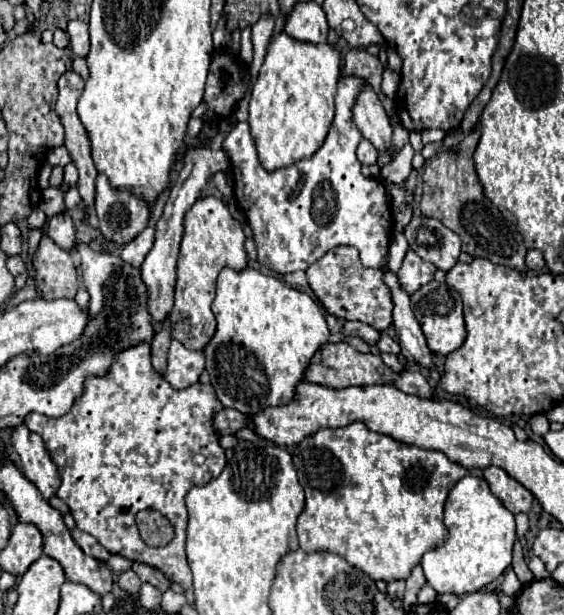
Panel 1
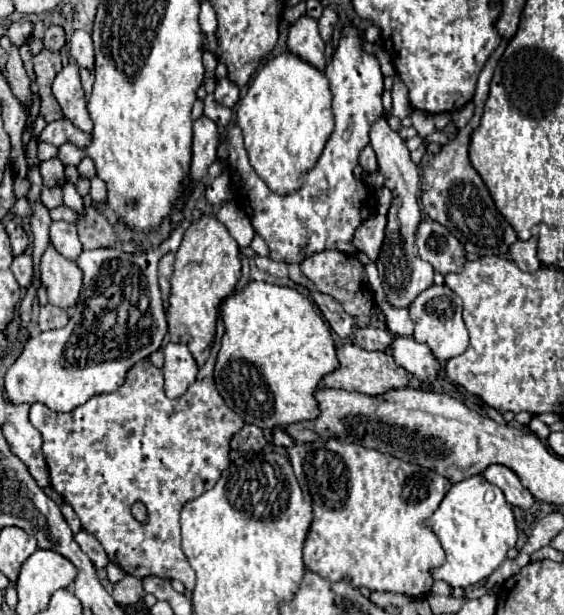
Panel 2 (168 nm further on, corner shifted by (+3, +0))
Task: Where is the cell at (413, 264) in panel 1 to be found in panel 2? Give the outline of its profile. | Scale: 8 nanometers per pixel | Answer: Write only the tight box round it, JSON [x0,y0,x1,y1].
[370,119,434,307]

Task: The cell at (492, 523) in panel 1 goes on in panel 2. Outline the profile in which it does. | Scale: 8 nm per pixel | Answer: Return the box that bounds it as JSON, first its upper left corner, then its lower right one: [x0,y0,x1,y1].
[426,475,518,587]

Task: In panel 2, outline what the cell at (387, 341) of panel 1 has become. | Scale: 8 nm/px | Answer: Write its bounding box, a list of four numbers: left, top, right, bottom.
[392,337,440,381]

